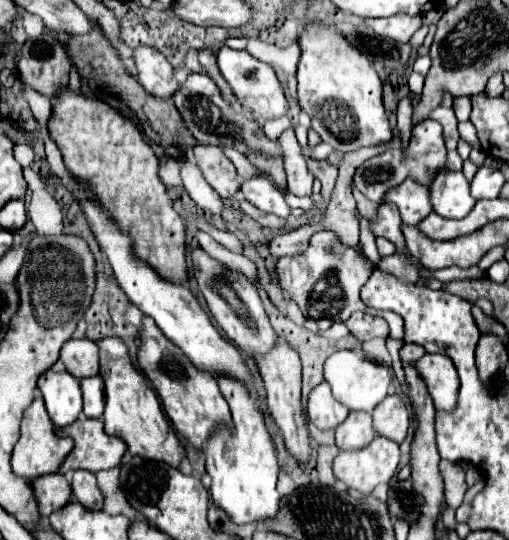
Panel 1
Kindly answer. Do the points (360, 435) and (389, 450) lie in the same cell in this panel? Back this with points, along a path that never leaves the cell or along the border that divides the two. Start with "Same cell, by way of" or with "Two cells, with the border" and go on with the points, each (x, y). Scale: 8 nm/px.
Two cells, with the border (339, 451), (365, 448), (374, 438), (377, 438), (377, 435)

